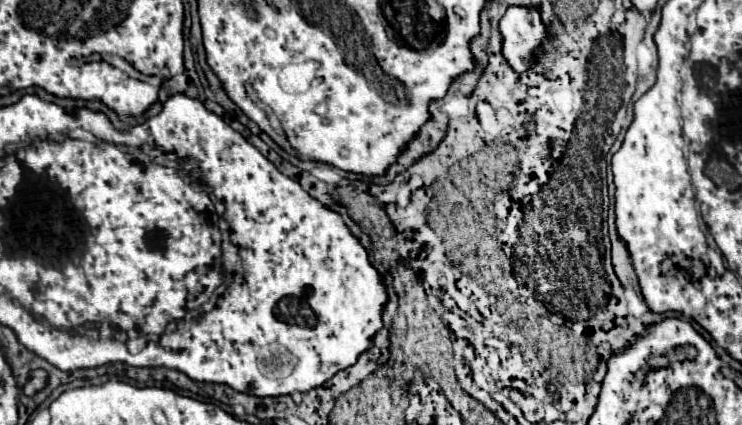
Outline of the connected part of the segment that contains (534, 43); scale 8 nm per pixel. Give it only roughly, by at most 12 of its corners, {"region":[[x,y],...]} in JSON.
{"region":[[509,7],[501,53],[515,73],[533,69],[549,41],[541,9]]}

